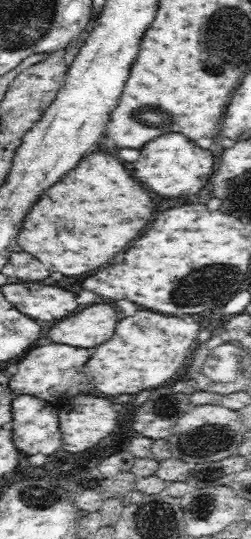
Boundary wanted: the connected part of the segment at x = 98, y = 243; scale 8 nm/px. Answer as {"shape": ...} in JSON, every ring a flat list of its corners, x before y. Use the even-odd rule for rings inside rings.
{"shape":[[94,152,80,160,64,180,48,188,36,208,28,212,18,242,52,272,80,276,124,252,148,226,152,210,152,200,146,196,146,190,132,180,126,168,114,156]]}

